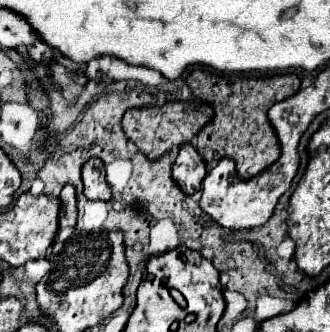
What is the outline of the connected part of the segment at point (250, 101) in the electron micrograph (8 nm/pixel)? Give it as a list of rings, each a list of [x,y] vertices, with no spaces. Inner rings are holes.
[[[193,70],[187,78],[191,94],[209,104],[215,110],[213,120],[199,132],[199,154],[207,168],[213,168],[221,158],[231,158],[237,164],[237,174],[249,180],[269,168],[281,154],[277,136],[269,124],[267,112],[275,102],[293,96],[299,90],[301,80],[295,74],[277,74],[271,78],[247,78],[247,76],[217,76],[207,70]]]

